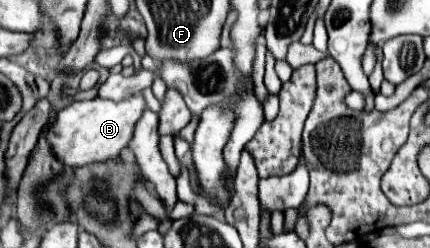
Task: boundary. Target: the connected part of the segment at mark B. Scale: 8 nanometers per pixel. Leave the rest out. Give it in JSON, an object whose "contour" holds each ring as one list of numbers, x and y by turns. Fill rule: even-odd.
{"contour":[[130,96,122,102,112,100,86,100,86,102,72,102,70,106,62,108,54,120,54,124,48,130,48,144,52,154,70,168,78,168,90,162,106,162,120,156,122,148,128,146,134,124,144,112,144,98,142,96]]}

